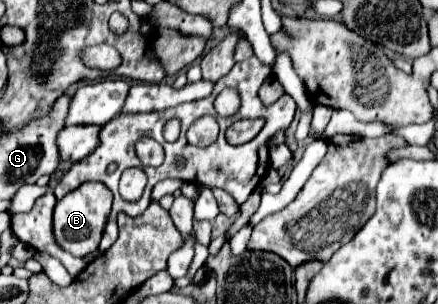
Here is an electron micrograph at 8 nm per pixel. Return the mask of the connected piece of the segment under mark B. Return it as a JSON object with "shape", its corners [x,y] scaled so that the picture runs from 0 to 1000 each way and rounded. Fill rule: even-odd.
{"shape":[[[189,602],[180,622],[162,628],[153,648],[130,661],[121,694],[121,773],[139,819],[171,845],[194,845],[226,813],[231,766],[240,747],[244,701],[253,688],[253,635],[235,602]]]}

